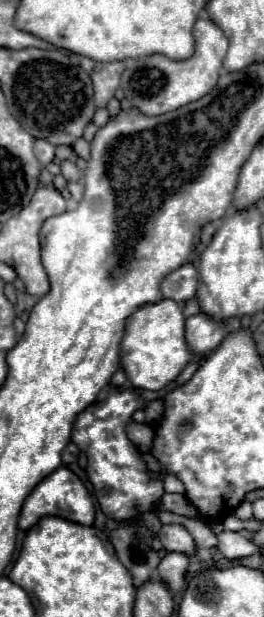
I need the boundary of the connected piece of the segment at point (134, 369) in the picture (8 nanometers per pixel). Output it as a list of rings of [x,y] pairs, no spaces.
[[[161,300],[137,310],[129,322],[121,342],[121,368],[131,384],[139,390],[161,390],[173,382],[189,364],[193,352],[185,342],[185,316],[175,300]]]

